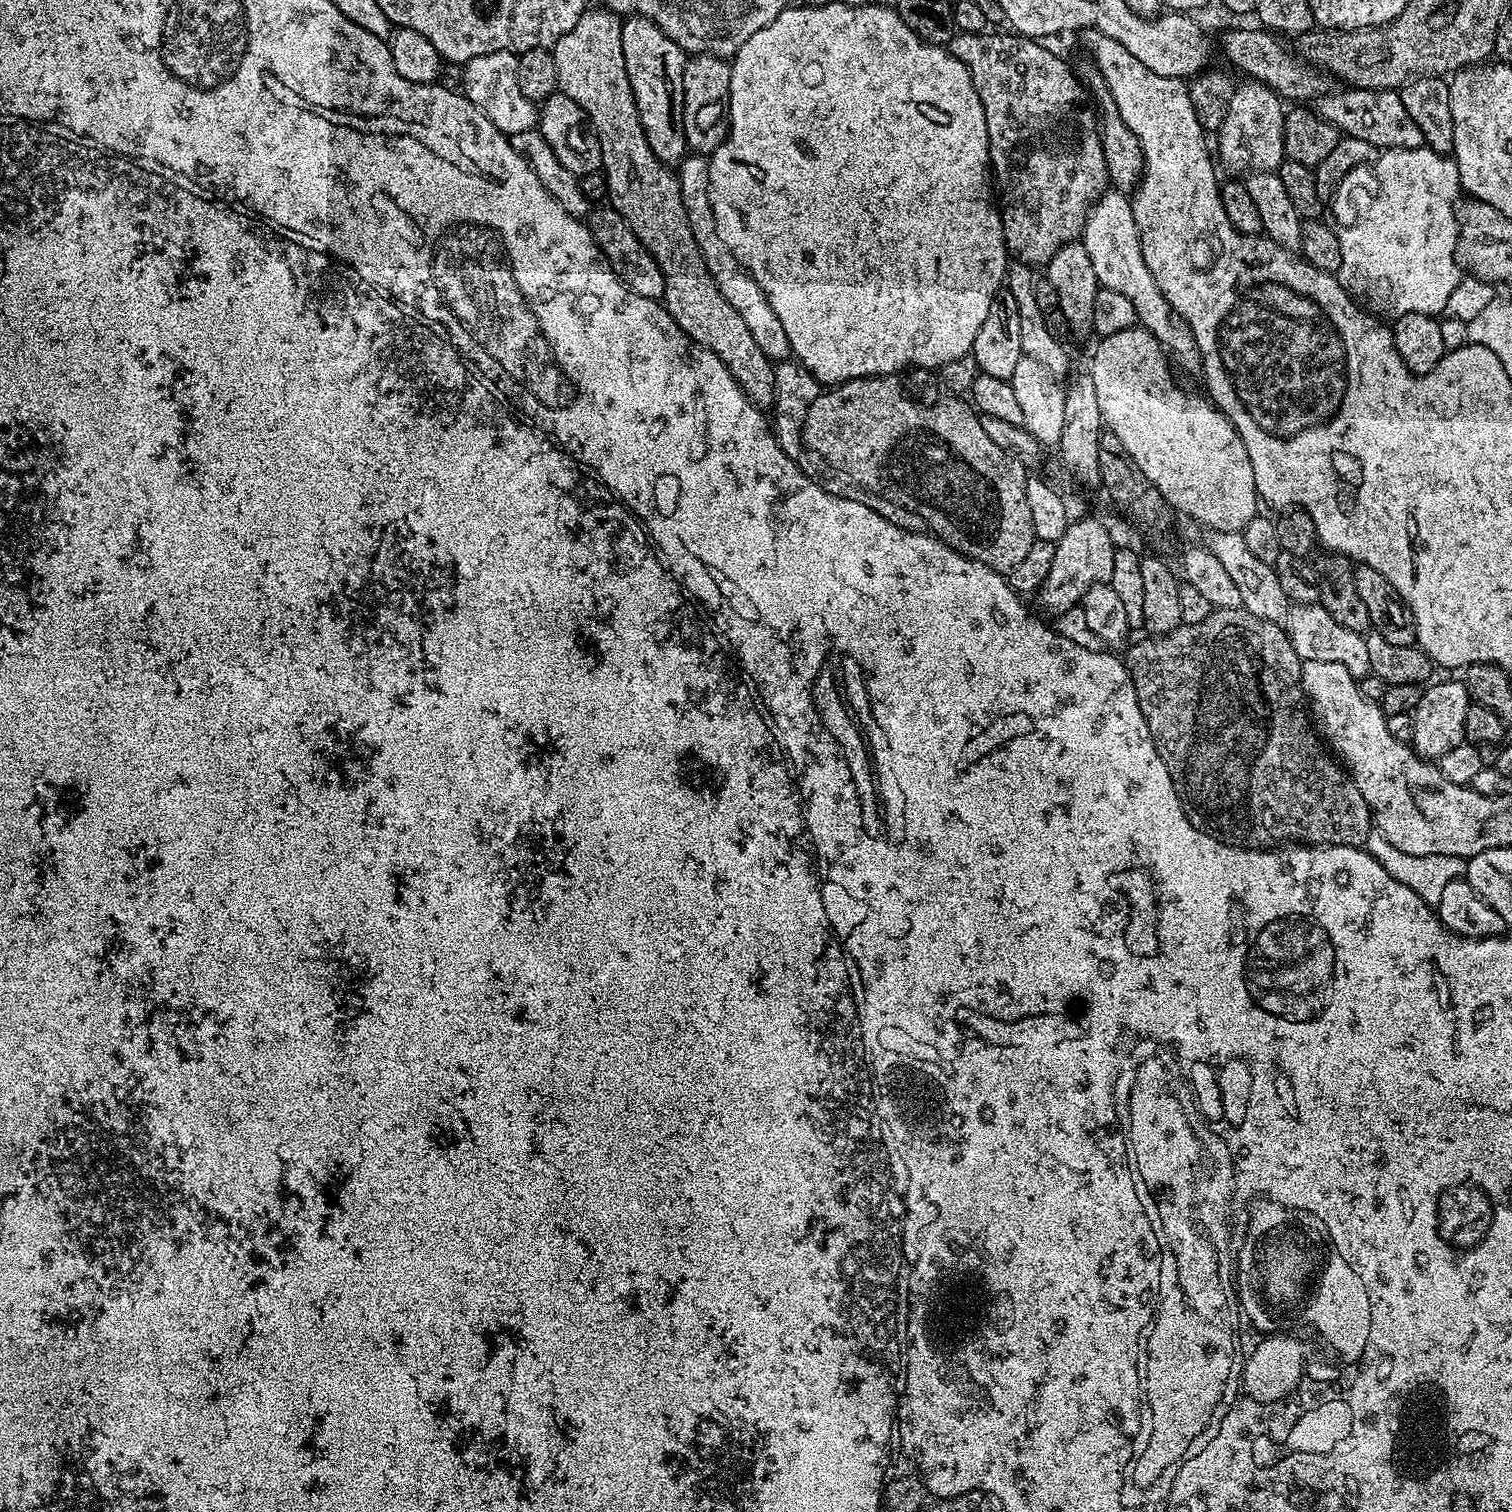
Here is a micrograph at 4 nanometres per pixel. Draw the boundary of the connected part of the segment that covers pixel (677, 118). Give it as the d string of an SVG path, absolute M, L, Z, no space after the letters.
M633 14L622 23L622 54L626 54L626 74L630 74L630 86L634 90L634 102L638 106L638 118L642 118L642 130L646 130L646 142L650 142L650 150L654 150L654 154L664 164L669 166L679 165L689 151L689 146L686 142L686 130L684 129L684 91L682 90L682 74L684 73L684 61L686 59L685 52L652 21L650 16Z

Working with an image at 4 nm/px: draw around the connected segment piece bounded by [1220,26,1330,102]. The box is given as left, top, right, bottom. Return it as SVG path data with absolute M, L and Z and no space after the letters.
M1263 27L1232 28L1220 40L1224 56L1236 68L1245 72L1245 77L1261 84L1267 84L1277 96L1288 102L1312 102L1318 96L1325 96L1330 90L1330 80L1325 73L1314 70L1295 51L1283 44L1277 33Z

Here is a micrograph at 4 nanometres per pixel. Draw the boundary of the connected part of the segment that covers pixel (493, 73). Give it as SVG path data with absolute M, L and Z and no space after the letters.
M514 52L478 54L478 58L470 58L470 62L463 65L462 68L462 72L464 72L464 85L462 85L464 95L470 102L474 102L474 106L478 106L478 110L482 110L482 114L486 114L486 118L490 118L490 122L494 122L494 126L498 126L500 132L509 138L514 134L531 132L538 124L537 105L530 98L526 98L526 94L522 94L522 90L518 87L519 61L519 55Z

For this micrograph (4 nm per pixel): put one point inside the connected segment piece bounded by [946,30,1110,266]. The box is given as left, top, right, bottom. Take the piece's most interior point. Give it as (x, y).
(1044, 148)

